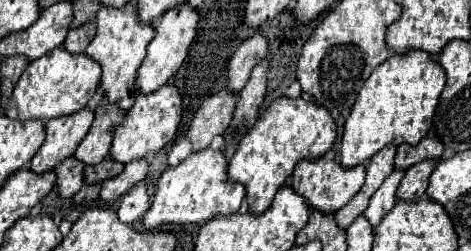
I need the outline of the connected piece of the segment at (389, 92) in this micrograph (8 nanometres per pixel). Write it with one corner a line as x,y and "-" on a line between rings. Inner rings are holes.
411,49
409,53
393,53
365,81
359,97
345,121
341,137
341,165
353,167
367,163
379,149
395,143
419,143
433,125
439,95
445,87
445,71
431,53

